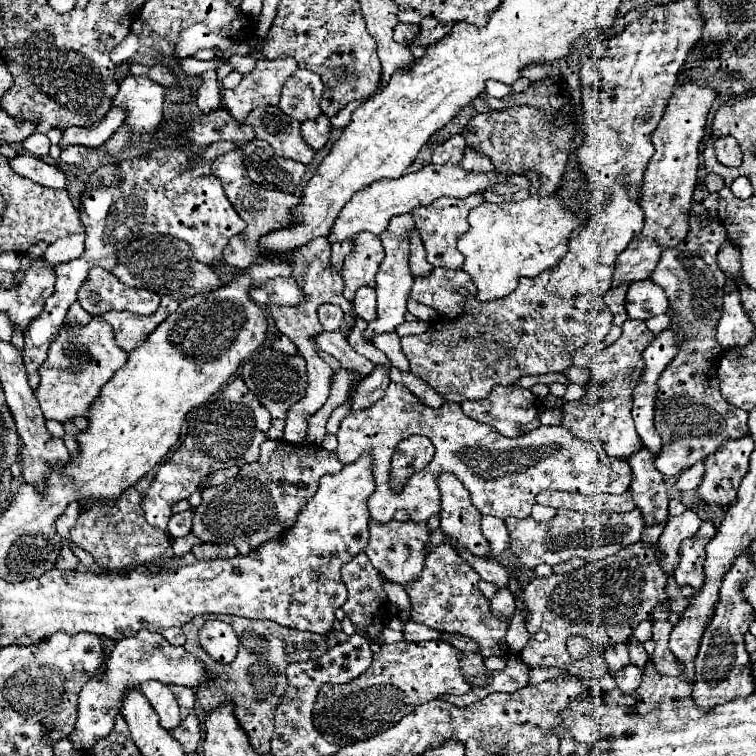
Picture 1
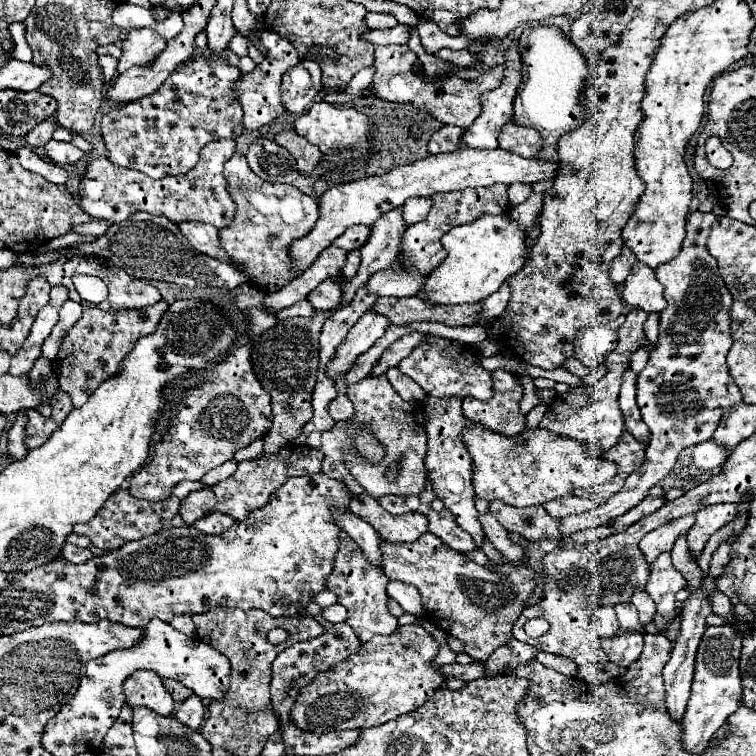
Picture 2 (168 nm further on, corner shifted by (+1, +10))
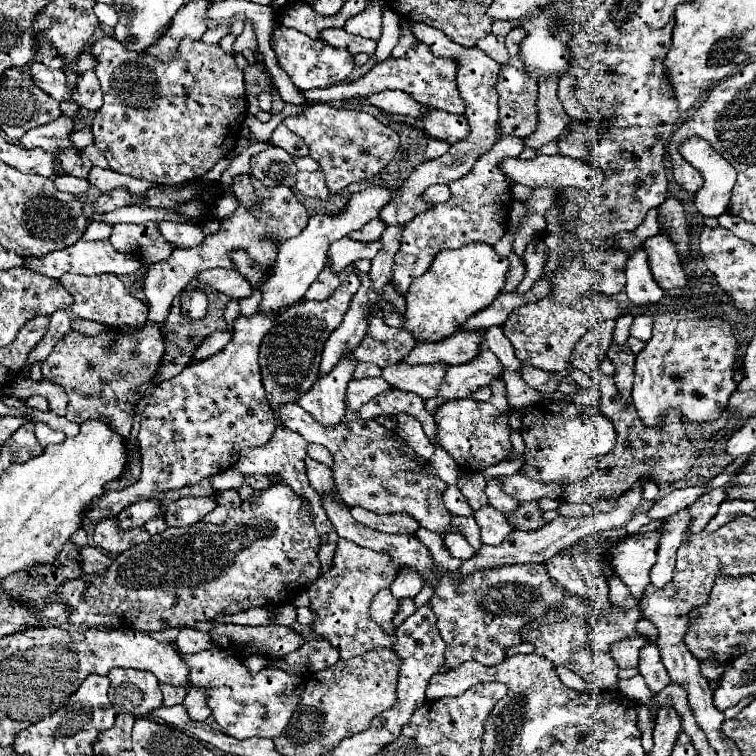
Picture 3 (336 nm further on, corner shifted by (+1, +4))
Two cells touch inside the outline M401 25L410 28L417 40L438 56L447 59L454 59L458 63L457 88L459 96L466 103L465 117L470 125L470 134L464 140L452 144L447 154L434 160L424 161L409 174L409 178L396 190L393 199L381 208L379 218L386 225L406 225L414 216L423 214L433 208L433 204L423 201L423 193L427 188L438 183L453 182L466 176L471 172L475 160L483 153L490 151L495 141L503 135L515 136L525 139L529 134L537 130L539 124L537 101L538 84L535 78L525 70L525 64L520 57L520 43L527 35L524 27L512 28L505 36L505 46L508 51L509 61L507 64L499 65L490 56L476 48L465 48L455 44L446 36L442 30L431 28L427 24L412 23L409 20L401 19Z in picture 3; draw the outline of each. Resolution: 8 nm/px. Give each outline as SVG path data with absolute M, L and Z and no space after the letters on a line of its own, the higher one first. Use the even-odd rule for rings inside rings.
M401 19L400 24L410 28L416 39L426 44L434 55L454 59L455 63L458 63L457 88L459 96L467 106L465 117L471 131L464 140L459 140L456 144L452 144L447 154L434 160L424 161L423 164L418 165L409 174L406 182L402 184L400 189L396 190L393 199L385 207L382 207L379 212L379 218L386 225L406 225L414 216L431 210L433 204L423 201L423 193L427 191L427 188L438 183L453 182L466 176L466 173L471 172L471 169L473 169L475 160L478 160L479 156L483 156L483 153L490 151L495 141L503 137L503 134L499 131L499 95L497 91L501 65L480 51L479 48L476 48L476 45L471 48L465 48L460 44L455 44L442 30L431 28L427 24L412 23L412 21L403 19Z
M524 27L512 28L505 36L505 46L508 51L509 61L501 65L499 70L497 91L499 95L499 131L503 135L515 136L525 139L537 130L539 124L537 101L538 84L535 78L525 70L525 64L520 57L520 43L527 35Z

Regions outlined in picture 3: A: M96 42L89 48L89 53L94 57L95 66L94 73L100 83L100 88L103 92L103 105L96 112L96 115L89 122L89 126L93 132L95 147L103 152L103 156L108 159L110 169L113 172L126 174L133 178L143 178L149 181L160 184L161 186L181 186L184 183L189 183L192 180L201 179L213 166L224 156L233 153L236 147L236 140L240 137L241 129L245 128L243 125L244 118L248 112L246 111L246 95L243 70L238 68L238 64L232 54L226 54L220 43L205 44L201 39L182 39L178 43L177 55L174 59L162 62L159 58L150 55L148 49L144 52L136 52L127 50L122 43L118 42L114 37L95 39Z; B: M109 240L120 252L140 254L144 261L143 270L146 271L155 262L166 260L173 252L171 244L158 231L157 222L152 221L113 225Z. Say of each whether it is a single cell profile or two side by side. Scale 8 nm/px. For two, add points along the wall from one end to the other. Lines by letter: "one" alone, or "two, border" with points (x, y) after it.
A: one
B: one

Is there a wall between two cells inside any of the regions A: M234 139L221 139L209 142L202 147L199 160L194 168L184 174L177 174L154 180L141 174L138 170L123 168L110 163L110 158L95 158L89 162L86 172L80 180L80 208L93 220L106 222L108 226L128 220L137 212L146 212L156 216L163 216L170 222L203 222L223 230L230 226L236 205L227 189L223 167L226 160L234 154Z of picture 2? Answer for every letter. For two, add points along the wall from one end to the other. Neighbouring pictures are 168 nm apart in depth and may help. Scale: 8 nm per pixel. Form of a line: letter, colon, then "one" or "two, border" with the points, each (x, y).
A: one

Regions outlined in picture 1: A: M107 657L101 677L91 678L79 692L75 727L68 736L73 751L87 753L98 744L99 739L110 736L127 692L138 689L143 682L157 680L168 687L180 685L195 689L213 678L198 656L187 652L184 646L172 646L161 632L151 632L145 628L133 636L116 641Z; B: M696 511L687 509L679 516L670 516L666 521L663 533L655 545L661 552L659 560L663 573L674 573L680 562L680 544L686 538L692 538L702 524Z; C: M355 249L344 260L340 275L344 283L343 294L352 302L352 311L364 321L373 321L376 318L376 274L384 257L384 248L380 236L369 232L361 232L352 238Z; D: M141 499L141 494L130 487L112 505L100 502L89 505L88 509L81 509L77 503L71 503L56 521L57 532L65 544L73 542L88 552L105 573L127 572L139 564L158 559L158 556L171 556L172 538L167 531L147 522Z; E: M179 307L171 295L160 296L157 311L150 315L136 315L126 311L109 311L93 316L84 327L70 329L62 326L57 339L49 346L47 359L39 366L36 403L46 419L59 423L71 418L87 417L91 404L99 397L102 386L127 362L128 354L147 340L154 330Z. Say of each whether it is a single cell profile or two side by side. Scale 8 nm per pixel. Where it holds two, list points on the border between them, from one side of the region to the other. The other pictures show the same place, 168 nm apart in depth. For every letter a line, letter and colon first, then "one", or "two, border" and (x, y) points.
A: one
B: one
C: two, border (373, 287), (371, 285), (363, 285), (356, 291), (352, 301)
D: two, border (81, 509), (74, 526), (68, 534), (72, 541)
E: two, border (102, 315), (101, 317), (110, 326), (114, 342), (127, 354)

